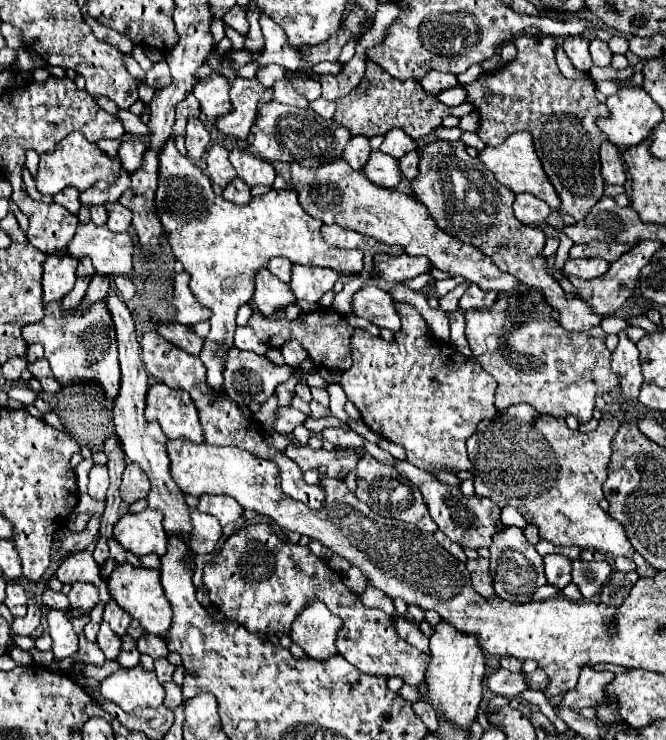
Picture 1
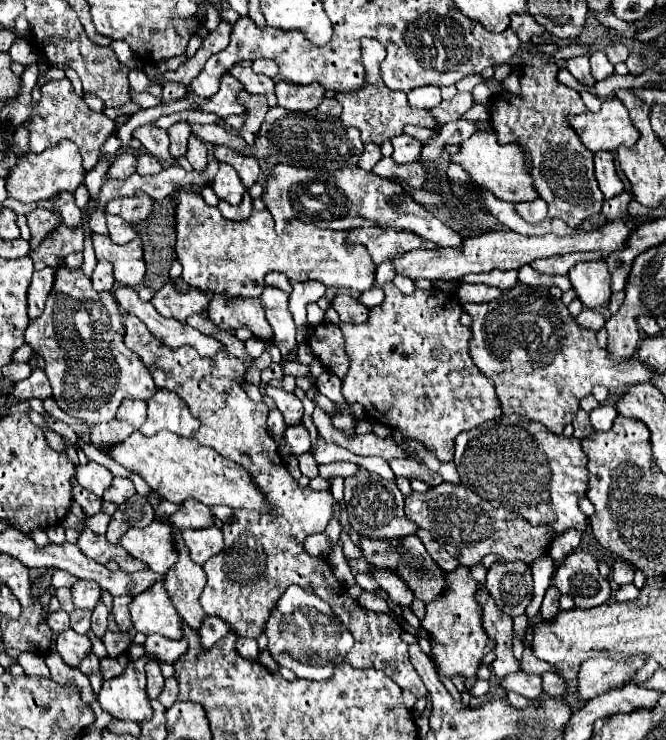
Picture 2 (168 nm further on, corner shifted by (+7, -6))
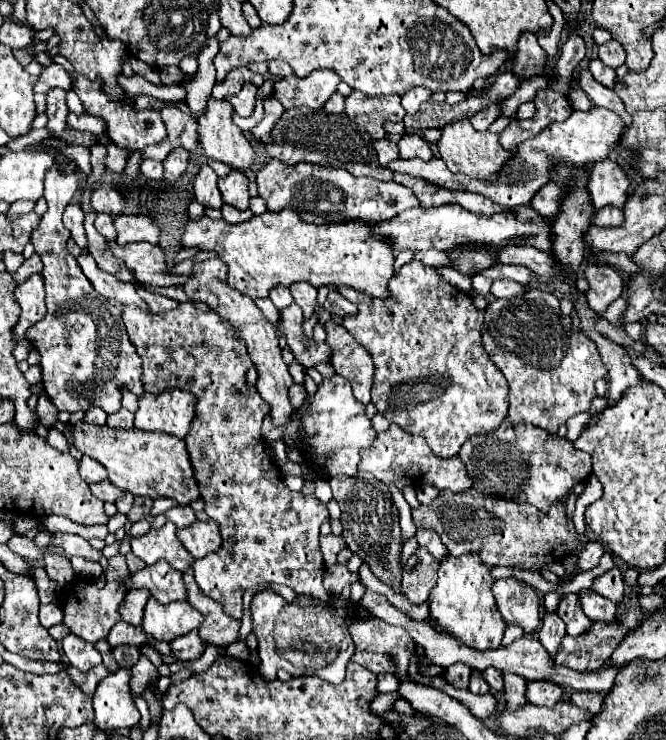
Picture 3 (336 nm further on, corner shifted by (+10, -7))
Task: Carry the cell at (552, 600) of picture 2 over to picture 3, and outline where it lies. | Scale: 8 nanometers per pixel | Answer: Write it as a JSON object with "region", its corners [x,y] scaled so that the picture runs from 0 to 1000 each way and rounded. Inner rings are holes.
{"region":[[[815,827],[812,832],[812,851],[809,851],[809,868],[824,878],[830,886],[842,870],[842,862],[848,859],[848,841],[833,827]]]}

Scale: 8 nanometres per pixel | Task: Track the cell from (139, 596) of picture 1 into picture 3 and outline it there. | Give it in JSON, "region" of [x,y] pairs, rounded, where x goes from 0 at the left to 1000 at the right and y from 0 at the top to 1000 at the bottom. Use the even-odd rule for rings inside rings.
{"region":[[[224,805],[218,816],[218,832],[215,832],[212,849],[218,851],[218,857],[230,859],[233,865],[257,868],[266,859],[296,851],[302,841],[305,841],[305,832],[281,814],[242,816],[230,805]]]}

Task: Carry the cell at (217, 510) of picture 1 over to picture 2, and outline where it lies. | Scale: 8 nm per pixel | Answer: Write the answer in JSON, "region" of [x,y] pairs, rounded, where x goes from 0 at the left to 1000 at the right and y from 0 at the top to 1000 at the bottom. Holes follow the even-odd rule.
{"region":[[[294,674],[276,677],[276,682],[261,696],[255,696],[255,707],[261,712],[267,712],[270,718],[276,718],[276,715],[306,715],[306,712],[321,709],[315,685],[303,682]]]}

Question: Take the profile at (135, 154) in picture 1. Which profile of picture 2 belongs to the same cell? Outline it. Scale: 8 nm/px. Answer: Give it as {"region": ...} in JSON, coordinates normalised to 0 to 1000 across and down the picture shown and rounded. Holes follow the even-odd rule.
{"region":[[[213,207],[213,209],[207,209],[204,234],[210,234],[210,236],[231,236],[231,234],[243,231],[243,226],[246,226],[246,223],[240,220],[240,215],[234,215],[234,212],[222,209],[222,207]]]}

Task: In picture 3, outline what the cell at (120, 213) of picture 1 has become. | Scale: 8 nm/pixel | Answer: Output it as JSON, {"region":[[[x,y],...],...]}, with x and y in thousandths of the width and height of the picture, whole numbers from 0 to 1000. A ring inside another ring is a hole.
{"region":[[[179,289],[170,295],[170,303],[176,308],[176,327],[194,330],[194,327],[227,327],[236,330],[239,311],[233,308],[230,297],[221,292],[191,292]]]}

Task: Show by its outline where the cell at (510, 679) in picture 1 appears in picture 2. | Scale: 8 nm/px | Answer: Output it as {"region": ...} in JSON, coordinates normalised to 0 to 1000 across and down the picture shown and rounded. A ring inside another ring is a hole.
{"region":[[[787,907],[763,912],[754,920],[754,931],[757,934],[760,931],[775,934],[775,936],[781,936],[790,945],[808,945],[817,936],[817,931],[814,931],[814,915],[811,912],[796,912],[796,909],[787,909]]]}

